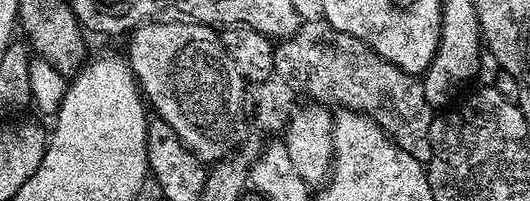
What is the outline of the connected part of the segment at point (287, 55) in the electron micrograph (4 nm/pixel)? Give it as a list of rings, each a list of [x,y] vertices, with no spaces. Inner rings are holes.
[[[301,21],[300,27],[288,38],[277,41],[272,75],[264,79],[258,93],[260,126],[265,135],[276,136],[283,131],[297,105],[296,97],[305,94],[308,97],[305,99],[328,108],[336,106],[368,115],[388,133],[398,148],[422,163],[427,163],[430,156],[428,133],[434,108],[426,100],[423,81],[415,74],[402,72],[402,68],[378,56],[354,36],[338,32],[338,28],[329,22]]]

